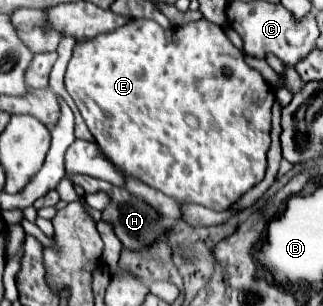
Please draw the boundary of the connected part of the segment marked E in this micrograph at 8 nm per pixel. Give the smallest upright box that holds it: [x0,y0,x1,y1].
[64,19,274,211]

